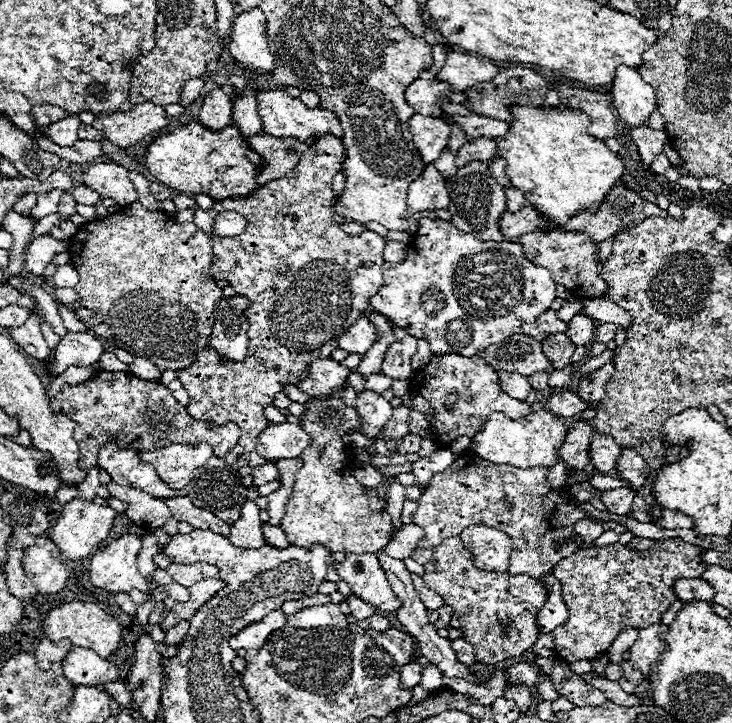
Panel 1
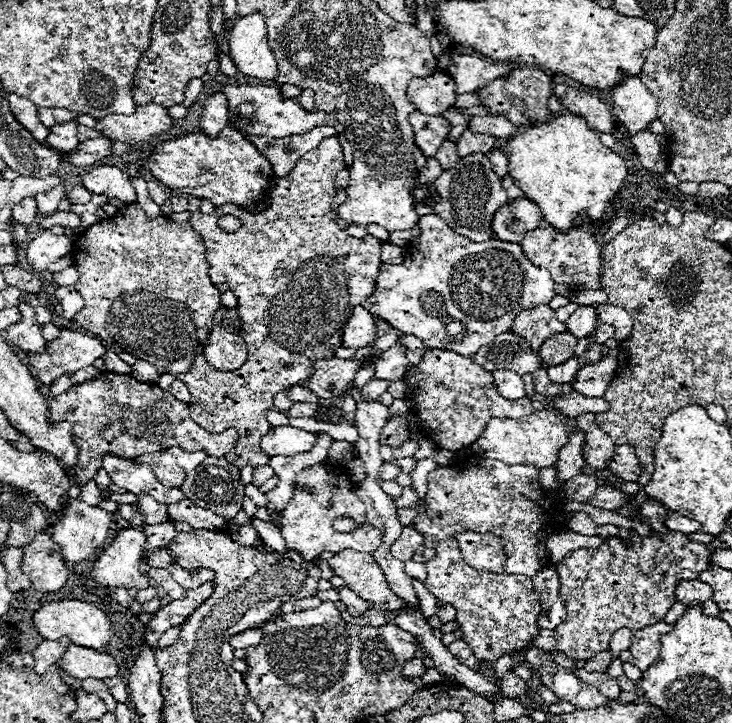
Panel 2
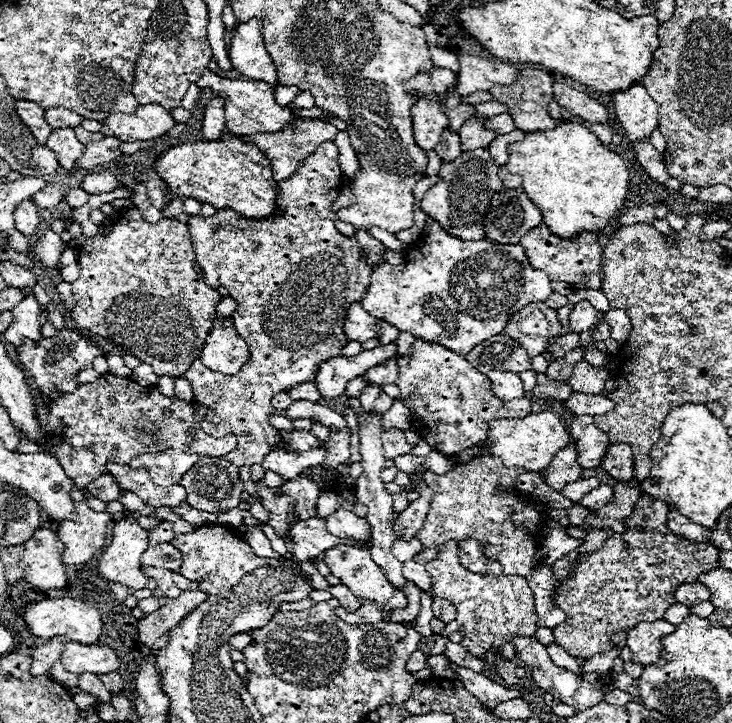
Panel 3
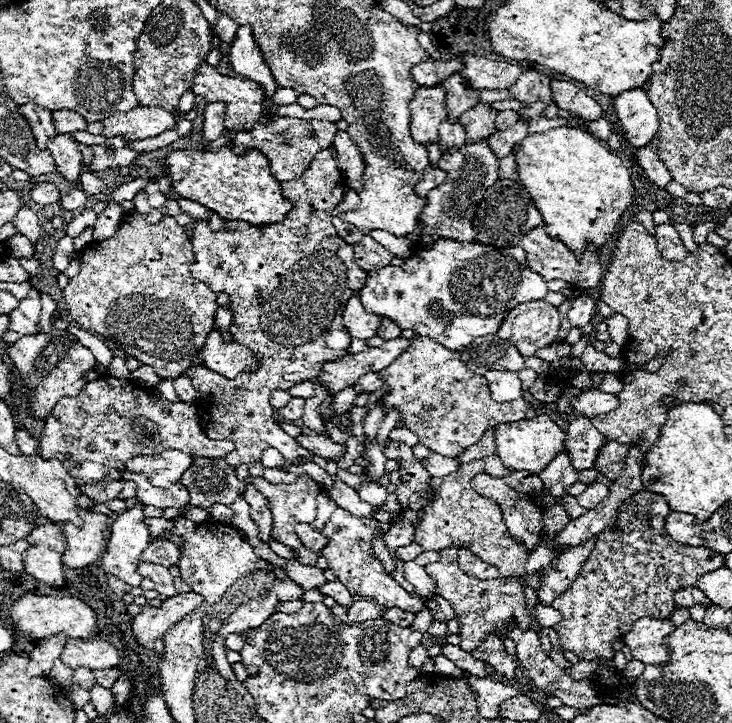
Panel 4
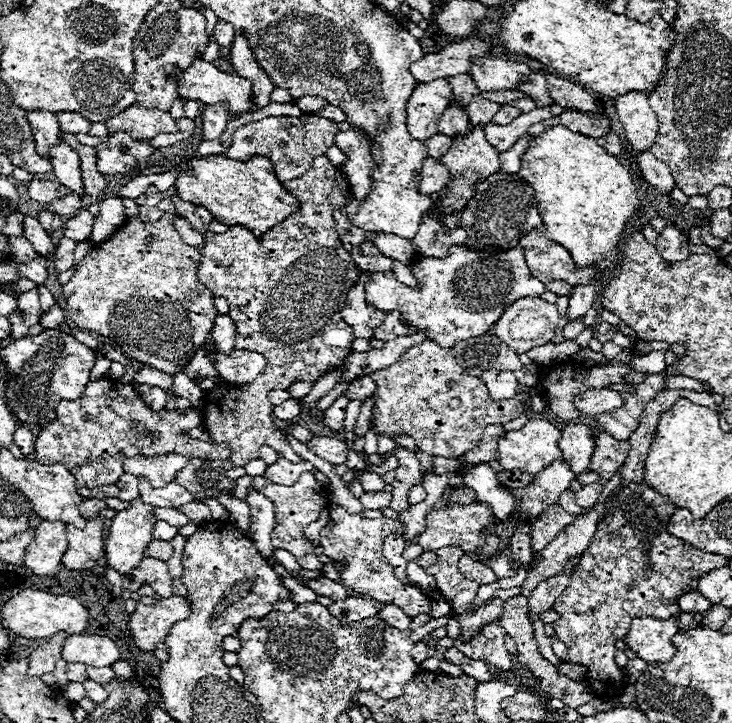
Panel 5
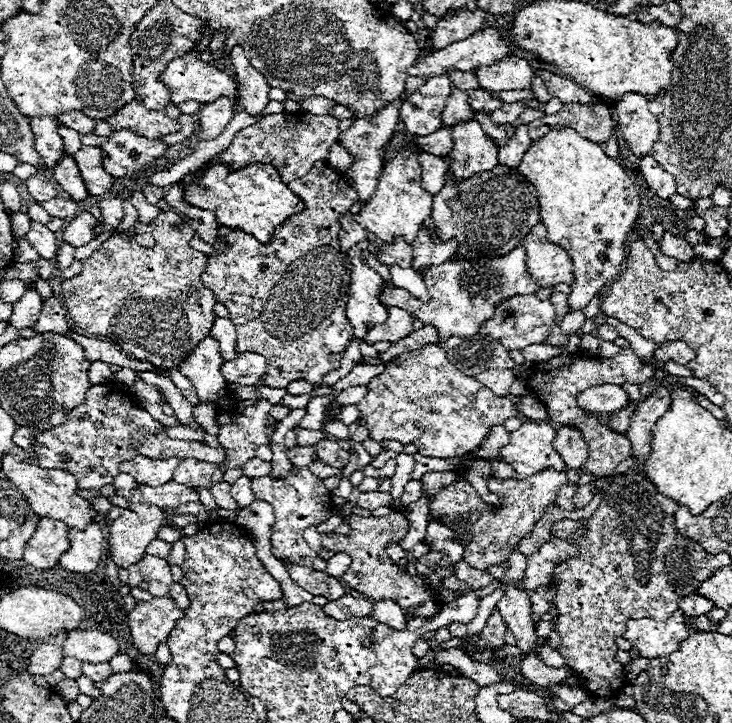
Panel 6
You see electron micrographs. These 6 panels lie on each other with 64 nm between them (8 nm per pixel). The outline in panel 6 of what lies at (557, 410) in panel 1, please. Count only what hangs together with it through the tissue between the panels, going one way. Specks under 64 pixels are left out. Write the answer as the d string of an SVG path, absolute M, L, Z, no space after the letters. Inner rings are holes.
M604 384L596 388L588 388L582 394L578 394L580 408L586 408L596 414L612 414L624 406L630 404L630 396L622 386L616 384Z

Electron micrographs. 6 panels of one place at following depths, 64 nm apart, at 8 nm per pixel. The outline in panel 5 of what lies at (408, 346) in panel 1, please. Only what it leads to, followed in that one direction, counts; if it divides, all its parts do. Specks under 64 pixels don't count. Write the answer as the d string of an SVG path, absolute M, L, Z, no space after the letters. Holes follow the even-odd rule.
M366 376L358 382L352 382L348 386L348 390L344 392L344 396L348 396L350 400L366 400L374 390L376 390L376 384L374 384L372 376Z

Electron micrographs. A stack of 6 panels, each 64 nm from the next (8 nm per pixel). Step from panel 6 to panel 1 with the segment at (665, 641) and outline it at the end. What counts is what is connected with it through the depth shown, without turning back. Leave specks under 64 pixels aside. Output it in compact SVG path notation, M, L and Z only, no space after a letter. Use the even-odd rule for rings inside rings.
M652 624L644 630L638 630L638 638L630 648L630 666L640 670L644 676L652 670L652 666L658 662L660 652L666 648L666 644L658 638L664 634L668 626L664 624Z

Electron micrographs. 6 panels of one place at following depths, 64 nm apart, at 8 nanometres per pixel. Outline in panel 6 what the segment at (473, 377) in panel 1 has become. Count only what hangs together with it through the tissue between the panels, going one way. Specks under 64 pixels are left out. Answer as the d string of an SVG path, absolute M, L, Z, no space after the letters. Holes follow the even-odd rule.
M438 344L396 356L384 374L368 382L368 396L356 406L372 440L414 444L418 454L434 458L464 456L482 444L492 426L518 416L512 400L494 396L484 384L456 370Z

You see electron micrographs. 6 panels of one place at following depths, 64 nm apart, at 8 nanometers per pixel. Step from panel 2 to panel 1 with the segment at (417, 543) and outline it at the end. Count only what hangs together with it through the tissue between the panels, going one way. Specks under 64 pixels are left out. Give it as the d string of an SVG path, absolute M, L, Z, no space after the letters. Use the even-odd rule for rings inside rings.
M404 524L396 536L390 538L390 542L384 546L388 556L396 556L400 560L406 560L412 556L412 552L418 548L418 542L424 538L424 532L416 524Z

